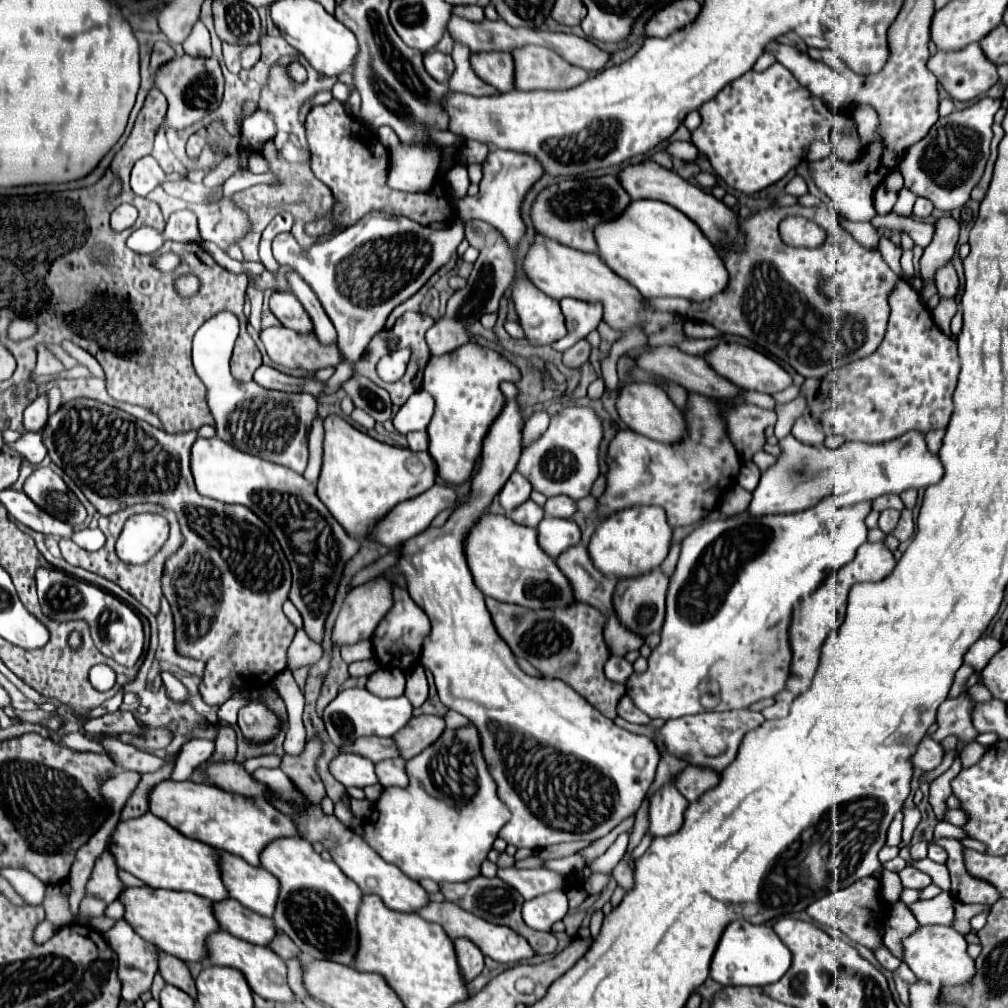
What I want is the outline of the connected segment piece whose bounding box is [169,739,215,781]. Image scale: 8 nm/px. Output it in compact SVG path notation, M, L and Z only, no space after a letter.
M193 739L193 741L185 743L179 751L175 769L173 769L169 779L171 781L187 781L191 777L193 769L211 757L213 747L215 747L215 743L207 741L207 739Z

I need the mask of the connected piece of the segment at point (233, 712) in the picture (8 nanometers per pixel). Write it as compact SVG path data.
M228 699L217 711L218 721L223 720L229 725L236 723L239 710L247 703L249 703L249 699Z

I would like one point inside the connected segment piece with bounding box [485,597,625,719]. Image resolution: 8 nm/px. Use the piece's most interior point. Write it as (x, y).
(553, 640)

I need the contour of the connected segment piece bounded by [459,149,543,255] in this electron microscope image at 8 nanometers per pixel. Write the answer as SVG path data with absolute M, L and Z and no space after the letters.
M493 149L489 157L483 163L483 181L479 185L479 195L477 197L465 197L459 203L459 213L463 219L481 219L499 233L503 233L507 245L511 247L513 255L517 253L517 247L527 231L525 221L521 217L521 203L527 195L527 191L541 179L543 167L539 165L537 159L515 153L515 151L503 151L503 149Z

